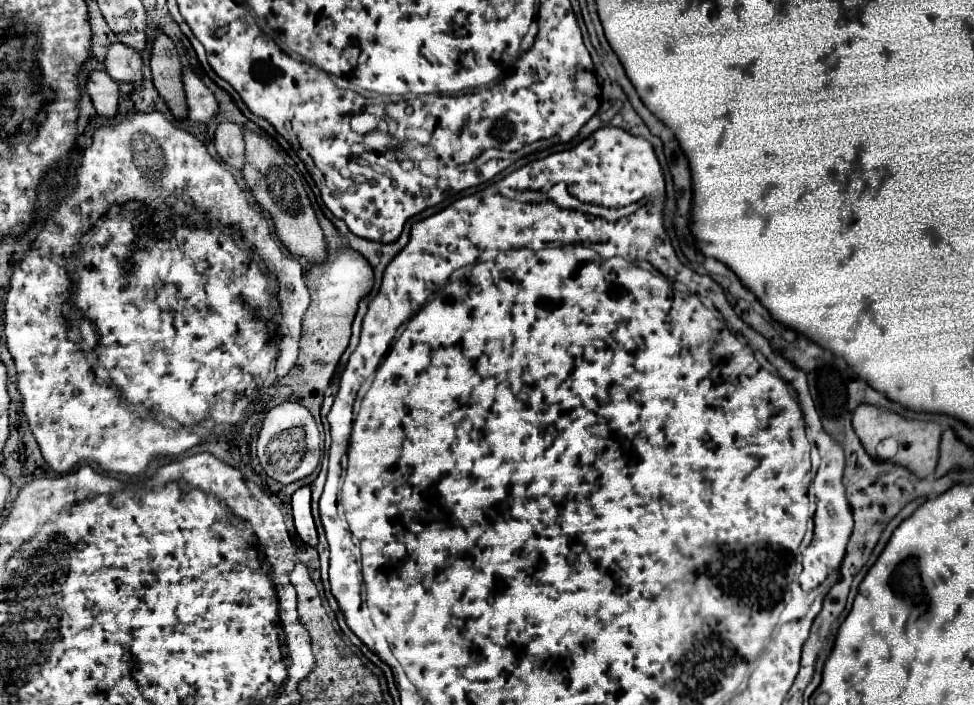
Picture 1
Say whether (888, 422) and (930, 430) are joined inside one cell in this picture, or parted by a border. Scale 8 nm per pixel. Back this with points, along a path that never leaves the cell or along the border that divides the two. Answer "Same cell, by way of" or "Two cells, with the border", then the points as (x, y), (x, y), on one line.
Same cell, by way of (909, 434)

